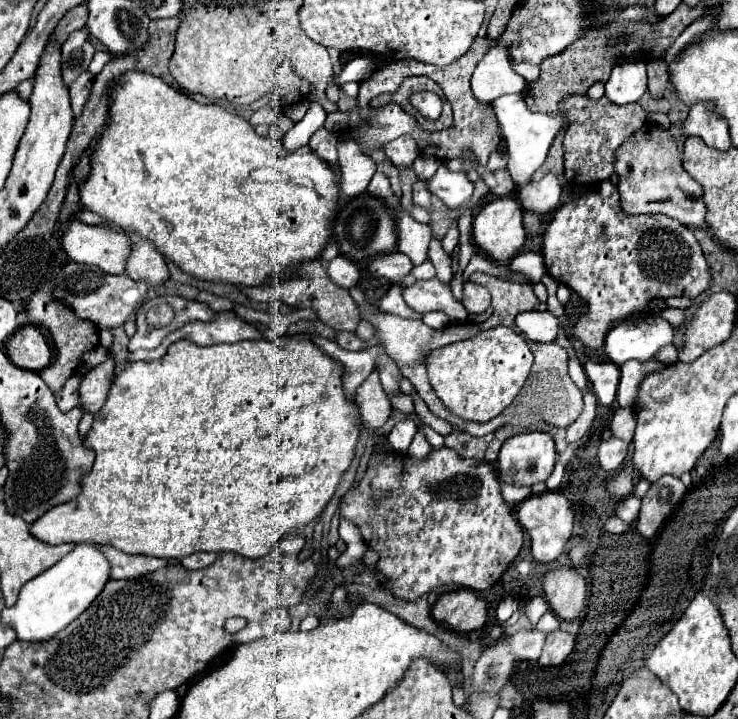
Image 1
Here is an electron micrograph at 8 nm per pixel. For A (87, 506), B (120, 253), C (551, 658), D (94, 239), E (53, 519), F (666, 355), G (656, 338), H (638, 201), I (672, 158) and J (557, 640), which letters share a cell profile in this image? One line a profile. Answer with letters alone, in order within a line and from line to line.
A E
B D
C J
F
G
H I

